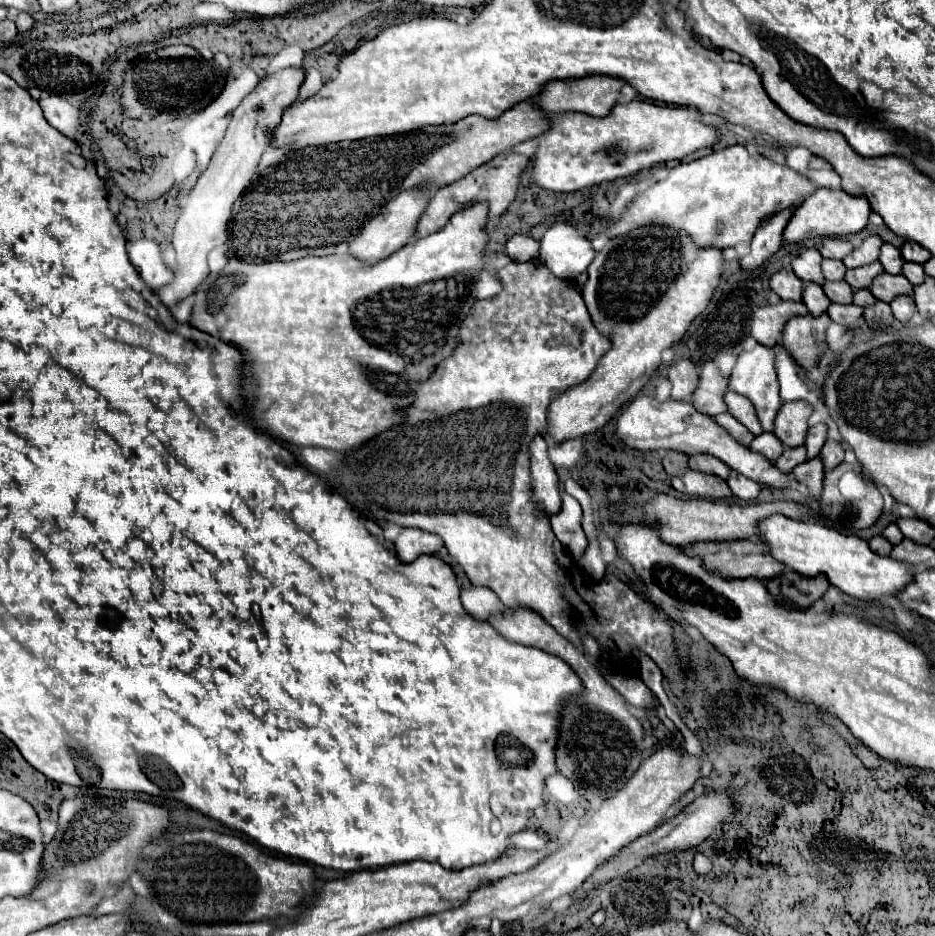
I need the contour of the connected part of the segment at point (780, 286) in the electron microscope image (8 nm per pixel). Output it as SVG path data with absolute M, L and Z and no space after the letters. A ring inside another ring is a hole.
M782 268L770 278L770 288L782 300L800 300L804 282L798 276L794 276L794 272L790 268Z

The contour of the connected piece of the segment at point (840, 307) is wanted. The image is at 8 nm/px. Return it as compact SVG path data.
M830 304L828 308L830 318L836 324L842 324L846 328L858 328L858 318L862 316L862 308L856 304Z

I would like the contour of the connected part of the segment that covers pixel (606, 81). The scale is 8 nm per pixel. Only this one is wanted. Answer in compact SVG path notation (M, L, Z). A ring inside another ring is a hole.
M586 76L586 78L568 78L568 80L550 80L542 92L540 98L536 100L538 108L542 112L584 112L590 116L606 116L610 108L616 104L620 96L620 88L624 86L622 80L612 78L612 76Z

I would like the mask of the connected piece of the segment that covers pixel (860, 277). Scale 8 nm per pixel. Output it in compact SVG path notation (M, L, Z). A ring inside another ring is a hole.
M880 262L866 264L866 266L860 266L860 268L848 268L844 280L846 280L852 288L868 288L868 286L870 286L870 280L872 280L874 276L878 276L878 272L884 272L884 268L882 268Z

